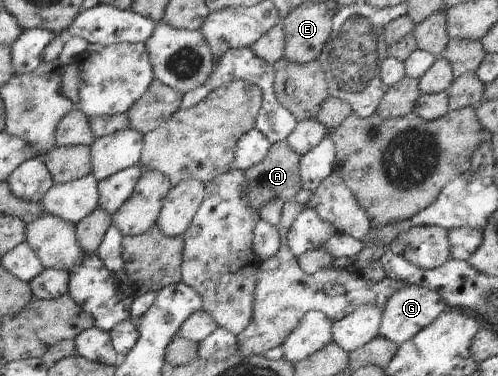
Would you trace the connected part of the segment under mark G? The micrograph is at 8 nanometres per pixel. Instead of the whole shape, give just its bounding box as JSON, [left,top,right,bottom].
[380,284,447,346]

